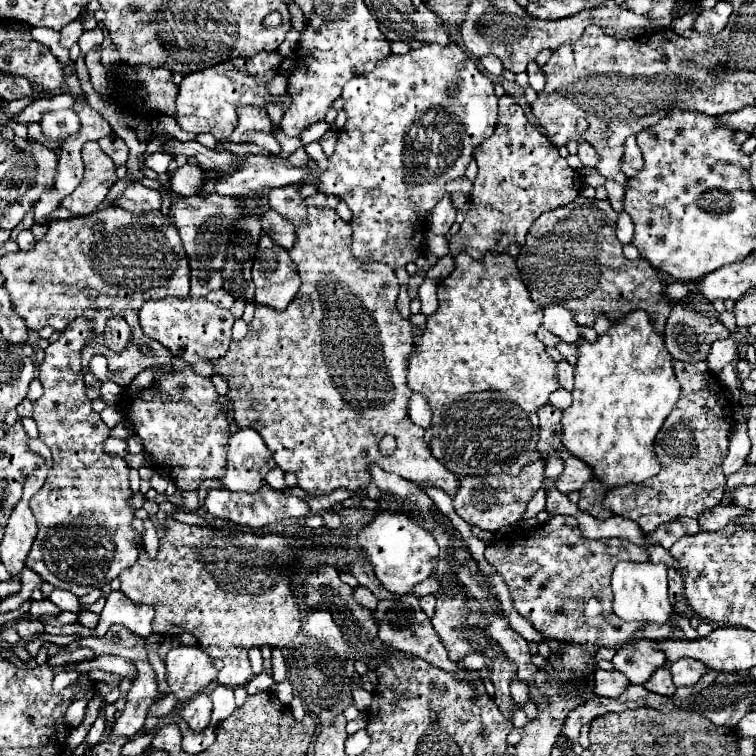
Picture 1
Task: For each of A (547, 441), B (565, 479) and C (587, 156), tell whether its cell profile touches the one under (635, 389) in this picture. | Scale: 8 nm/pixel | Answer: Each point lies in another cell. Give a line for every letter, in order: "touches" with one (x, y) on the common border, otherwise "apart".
A: touches (561, 433)
B: touches (583, 462)
C: apart

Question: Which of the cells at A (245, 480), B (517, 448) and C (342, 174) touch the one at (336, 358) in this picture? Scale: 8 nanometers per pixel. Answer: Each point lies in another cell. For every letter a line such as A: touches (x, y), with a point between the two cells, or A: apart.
A: touches (263, 440)
B: touches (409, 359)
C: touches (362, 260)

